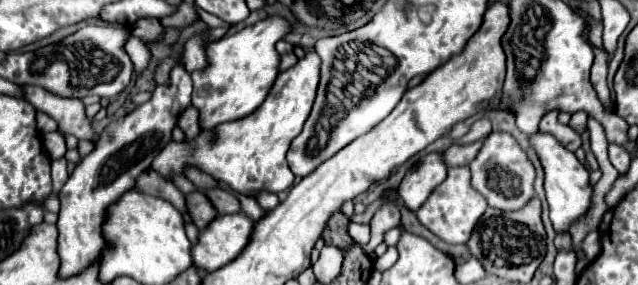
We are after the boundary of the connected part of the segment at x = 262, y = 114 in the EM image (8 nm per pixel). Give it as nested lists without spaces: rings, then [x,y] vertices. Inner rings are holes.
[[[316,51],[306,53],[292,69],[282,71],[266,97],[266,101],[248,117],[222,123],[212,131],[200,131],[198,137],[184,143],[168,143],[152,161],[152,169],[164,179],[172,181],[174,175],[186,175],[186,167],[198,167],[216,181],[226,183],[238,193],[250,191],[280,193],[294,183],[294,175],[286,163],[290,141],[300,135],[304,121],[316,97],[320,79],[320,57]]]

